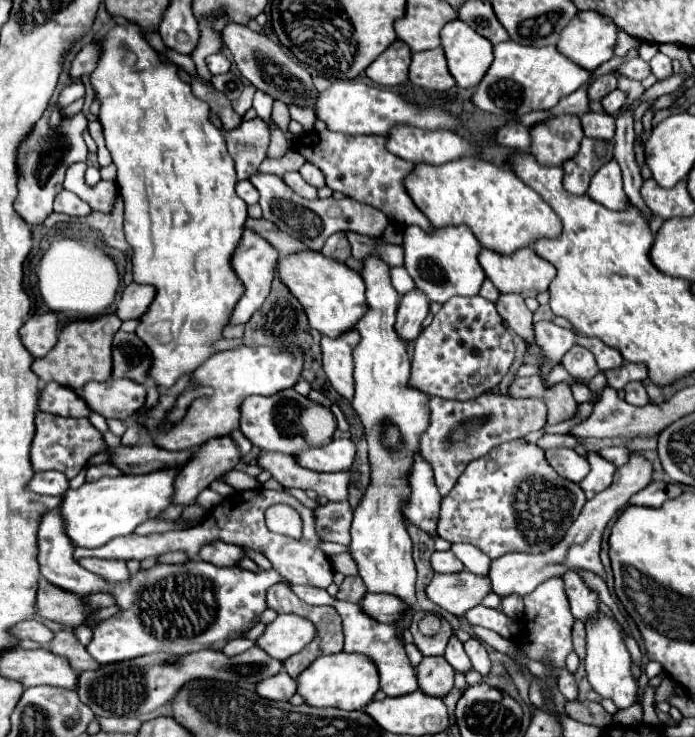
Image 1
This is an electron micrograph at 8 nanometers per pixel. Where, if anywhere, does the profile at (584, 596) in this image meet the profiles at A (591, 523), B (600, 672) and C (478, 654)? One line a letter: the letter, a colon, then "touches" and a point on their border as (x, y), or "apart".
A: touches (567, 570)
B: touches (591, 615)
C: apart

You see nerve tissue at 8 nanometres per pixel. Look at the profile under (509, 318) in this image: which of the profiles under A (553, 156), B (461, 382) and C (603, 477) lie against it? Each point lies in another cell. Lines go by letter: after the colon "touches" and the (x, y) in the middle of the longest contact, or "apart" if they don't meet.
A: apart
B: touches (499, 314)
C: apart

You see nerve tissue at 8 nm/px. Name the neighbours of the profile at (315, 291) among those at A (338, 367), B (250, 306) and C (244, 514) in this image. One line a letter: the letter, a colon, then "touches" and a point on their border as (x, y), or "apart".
A: touches (339, 335)
B: touches (276, 264)
C: apart

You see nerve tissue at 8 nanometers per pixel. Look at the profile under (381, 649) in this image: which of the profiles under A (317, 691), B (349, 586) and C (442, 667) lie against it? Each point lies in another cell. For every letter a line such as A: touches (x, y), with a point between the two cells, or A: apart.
A: touches (368, 659)
B: touches (345, 600)
C: touches (416, 679)

